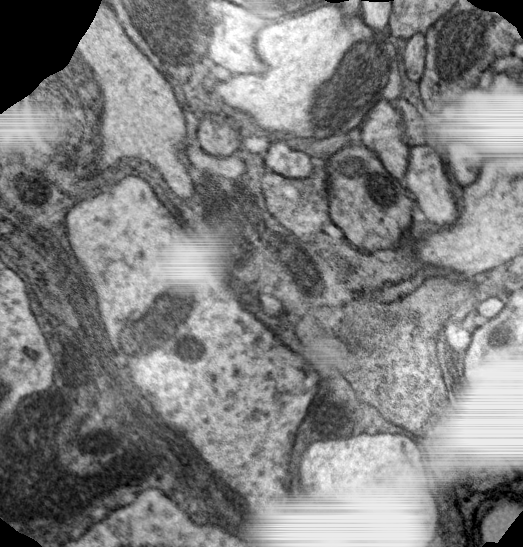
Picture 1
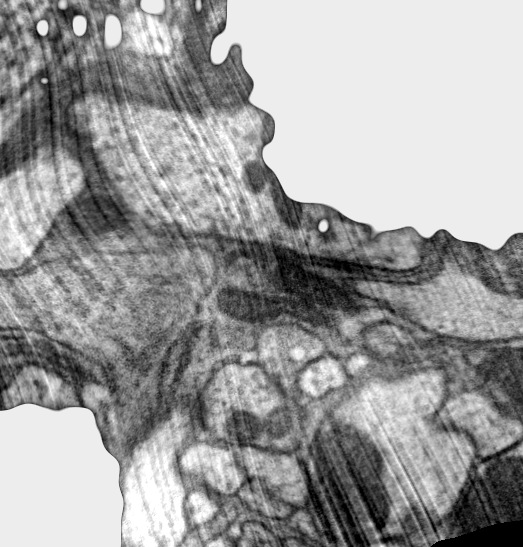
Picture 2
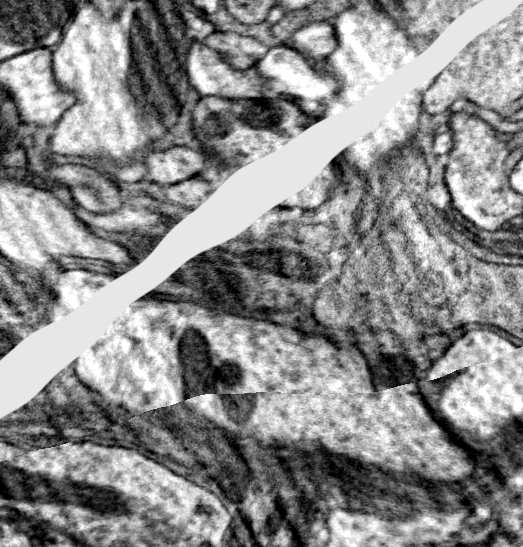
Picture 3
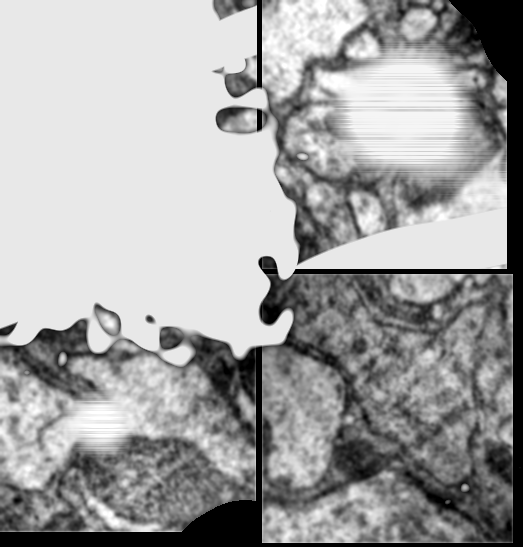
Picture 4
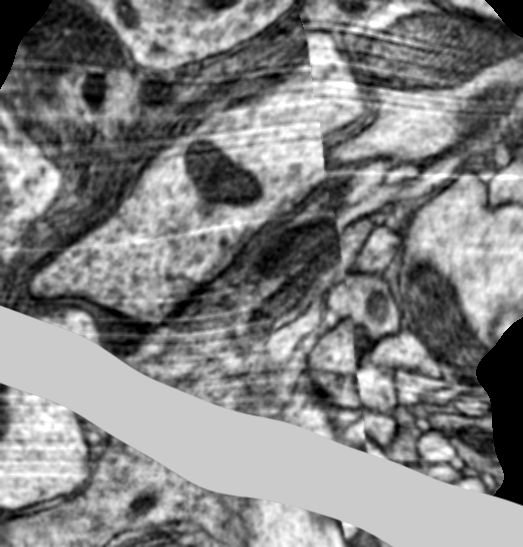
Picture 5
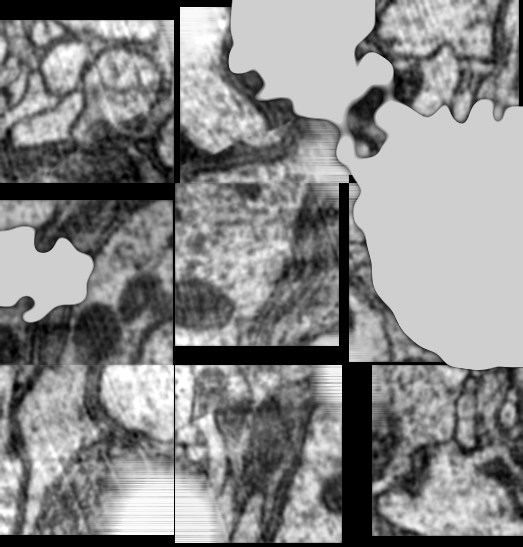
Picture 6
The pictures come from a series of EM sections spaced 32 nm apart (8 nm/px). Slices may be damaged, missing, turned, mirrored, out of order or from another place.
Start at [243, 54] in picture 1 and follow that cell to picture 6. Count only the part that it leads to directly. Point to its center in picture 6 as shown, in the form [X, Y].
[420, 93]

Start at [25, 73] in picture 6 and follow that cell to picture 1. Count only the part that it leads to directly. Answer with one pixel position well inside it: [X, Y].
[327, 79]

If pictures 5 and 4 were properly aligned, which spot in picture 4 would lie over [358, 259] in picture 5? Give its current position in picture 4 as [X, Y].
[347, 200]

